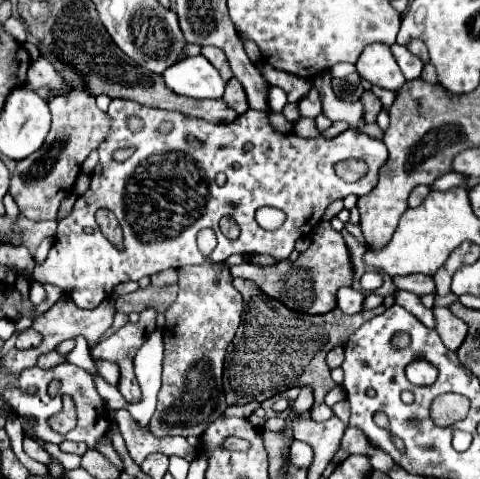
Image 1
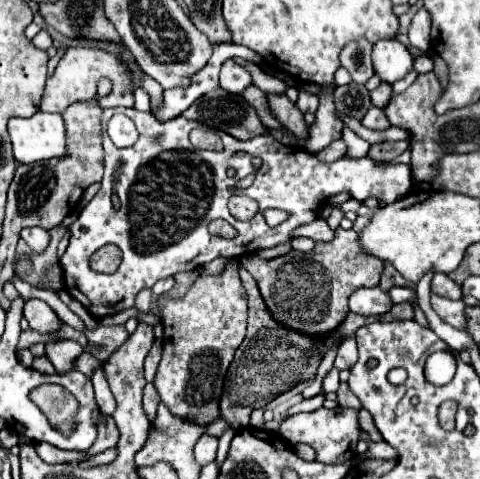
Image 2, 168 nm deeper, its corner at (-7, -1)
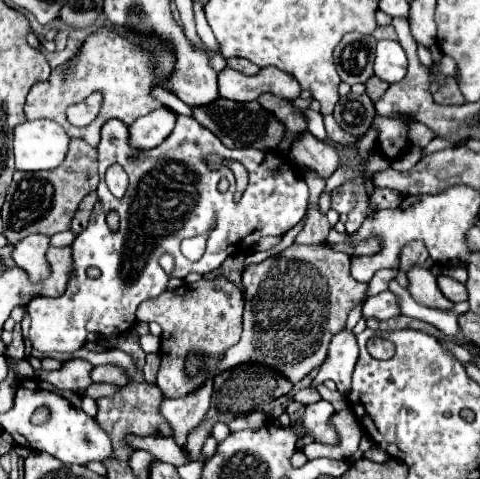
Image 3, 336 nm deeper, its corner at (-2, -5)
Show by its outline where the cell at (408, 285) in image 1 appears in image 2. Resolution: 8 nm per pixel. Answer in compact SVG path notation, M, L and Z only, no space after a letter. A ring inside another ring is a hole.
M440 272L434 274L432 292L438 292L440 296L450 298L450 300L460 300L462 298L462 286L456 284L456 282L452 282L446 274L440 274Z

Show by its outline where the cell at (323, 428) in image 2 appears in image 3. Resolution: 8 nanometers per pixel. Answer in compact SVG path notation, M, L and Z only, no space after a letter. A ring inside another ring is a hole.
M345 408L341 412L335 412L331 416L331 426L337 430L337 436L339 436L339 442L337 444L323 444L323 442L313 442L313 444L307 444L303 448L305 456L309 460L313 458L319 458L319 456L325 456L325 458L343 458L343 460L349 460L357 448L359 448L359 440L361 440L361 428L359 428L359 422L355 418L355 414Z

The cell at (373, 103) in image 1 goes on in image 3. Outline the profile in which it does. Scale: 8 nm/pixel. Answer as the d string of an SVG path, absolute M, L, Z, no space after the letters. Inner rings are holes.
M373 76L365 86L367 86L367 96L369 96L373 102L377 102L377 100L385 94L385 90L389 88L389 84L383 82L383 80L379 80L377 76Z

